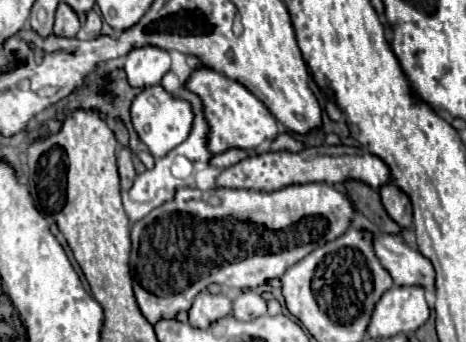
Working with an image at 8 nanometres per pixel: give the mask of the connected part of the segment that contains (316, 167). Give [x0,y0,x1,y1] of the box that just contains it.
[217,147,389,191]

